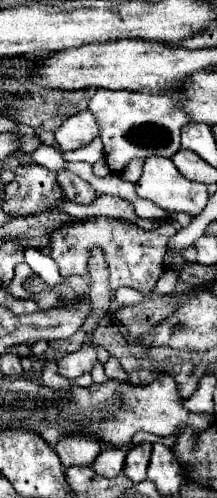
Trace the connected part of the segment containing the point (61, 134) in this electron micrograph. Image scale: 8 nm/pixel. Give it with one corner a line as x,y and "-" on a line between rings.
90,110
70,116
56,130
56,142
62,152
70,152
70,150
78,150
82,146
88,146
94,136
98,136
98,124
96,124

